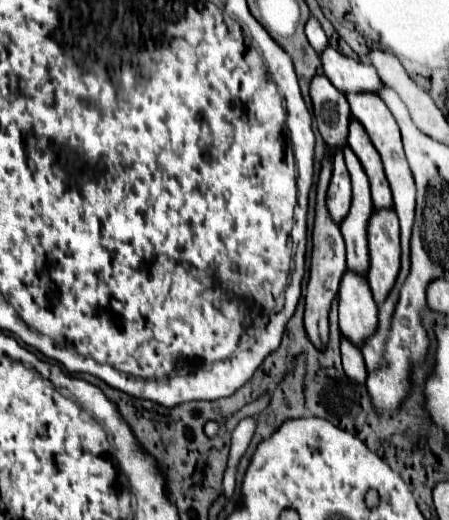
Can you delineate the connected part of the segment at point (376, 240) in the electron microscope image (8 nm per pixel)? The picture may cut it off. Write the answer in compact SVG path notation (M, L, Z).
M391 208L373 210L367 224L369 242L369 270L367 282L373 290L373 298L381 304L395 284L399 272L399 222Z

